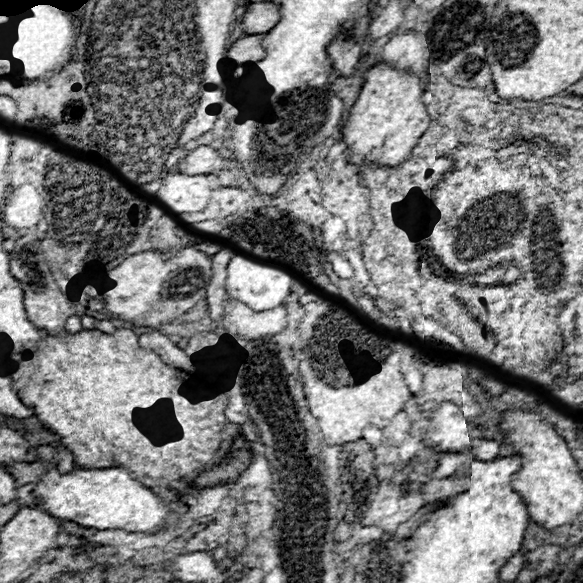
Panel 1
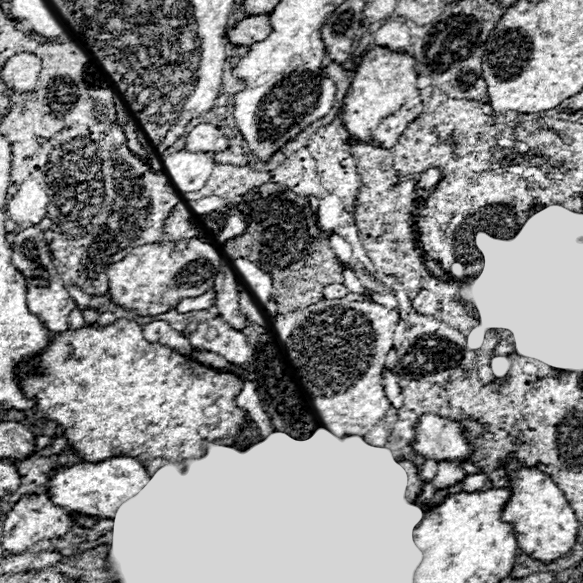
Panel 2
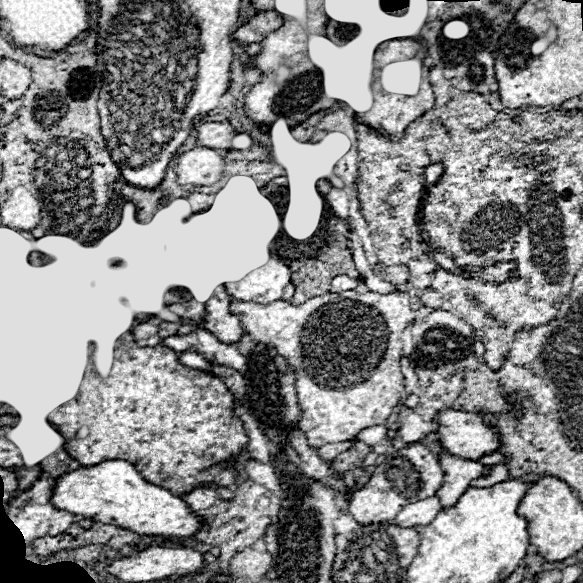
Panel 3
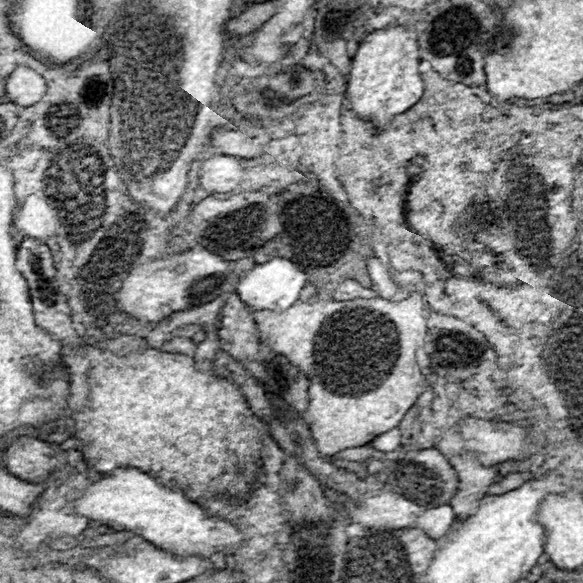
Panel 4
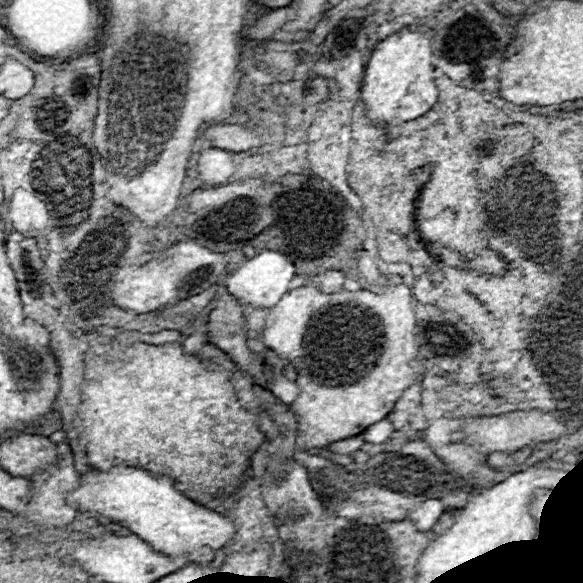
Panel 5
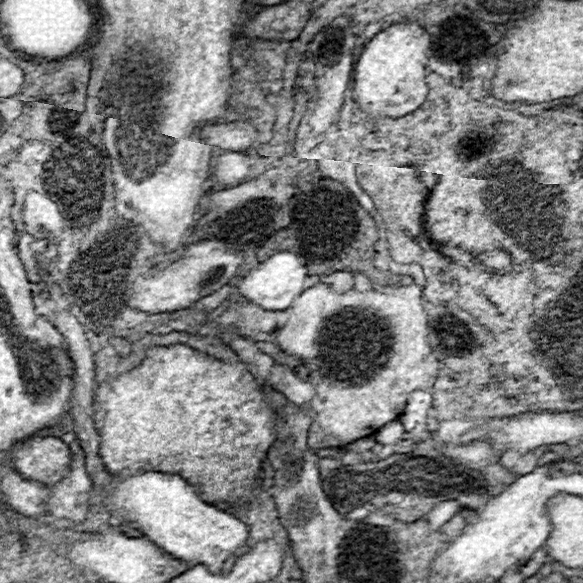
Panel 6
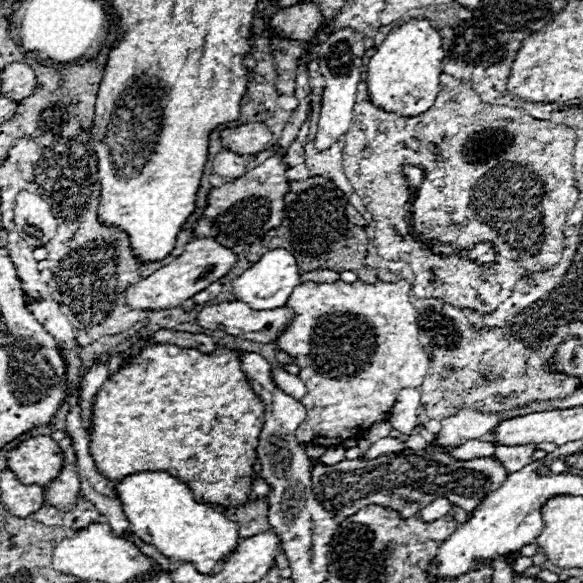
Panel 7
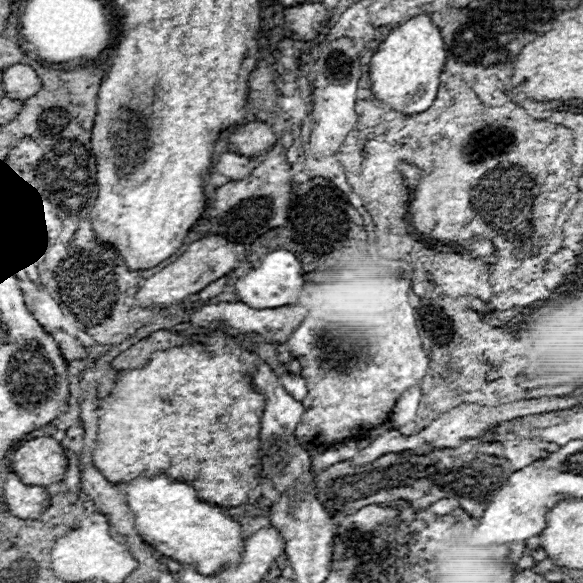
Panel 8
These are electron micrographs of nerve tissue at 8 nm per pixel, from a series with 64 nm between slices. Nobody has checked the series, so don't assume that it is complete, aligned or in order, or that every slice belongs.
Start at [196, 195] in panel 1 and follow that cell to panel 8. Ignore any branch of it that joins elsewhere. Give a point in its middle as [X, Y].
[236, 167]

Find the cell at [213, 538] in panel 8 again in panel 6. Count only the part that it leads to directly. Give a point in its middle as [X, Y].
[163, 506]

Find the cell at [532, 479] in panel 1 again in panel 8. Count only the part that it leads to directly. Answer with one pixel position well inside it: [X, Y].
[579, 537]

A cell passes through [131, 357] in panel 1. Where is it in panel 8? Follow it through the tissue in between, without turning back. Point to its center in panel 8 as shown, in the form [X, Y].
[174, 417]

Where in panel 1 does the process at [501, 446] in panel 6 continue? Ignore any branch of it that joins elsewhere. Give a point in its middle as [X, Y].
[448, 429]

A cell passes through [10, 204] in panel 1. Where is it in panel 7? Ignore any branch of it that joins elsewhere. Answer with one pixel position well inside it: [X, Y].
[34, 218]

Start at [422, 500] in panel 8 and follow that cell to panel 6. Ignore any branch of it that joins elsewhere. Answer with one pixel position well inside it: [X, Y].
[408, 485]

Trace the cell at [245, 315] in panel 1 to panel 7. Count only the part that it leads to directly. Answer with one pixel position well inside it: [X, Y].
[357, 345]

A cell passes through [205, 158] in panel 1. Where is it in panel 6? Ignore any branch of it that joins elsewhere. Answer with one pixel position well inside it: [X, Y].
[231, 137]

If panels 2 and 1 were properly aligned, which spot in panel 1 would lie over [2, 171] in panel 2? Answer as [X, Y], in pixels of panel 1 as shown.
[1, 175]

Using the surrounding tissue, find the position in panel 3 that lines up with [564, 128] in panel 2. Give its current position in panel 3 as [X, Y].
[572, 124]

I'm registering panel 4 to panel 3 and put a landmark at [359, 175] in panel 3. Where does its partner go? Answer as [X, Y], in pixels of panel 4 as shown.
[347, 168]

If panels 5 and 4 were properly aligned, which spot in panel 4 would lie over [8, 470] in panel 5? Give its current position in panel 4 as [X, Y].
[20, 477]

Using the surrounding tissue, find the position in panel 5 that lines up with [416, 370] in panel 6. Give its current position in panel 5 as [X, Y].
[405, 369]

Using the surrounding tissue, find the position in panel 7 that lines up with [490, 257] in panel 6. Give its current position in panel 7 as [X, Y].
[479, 256]

